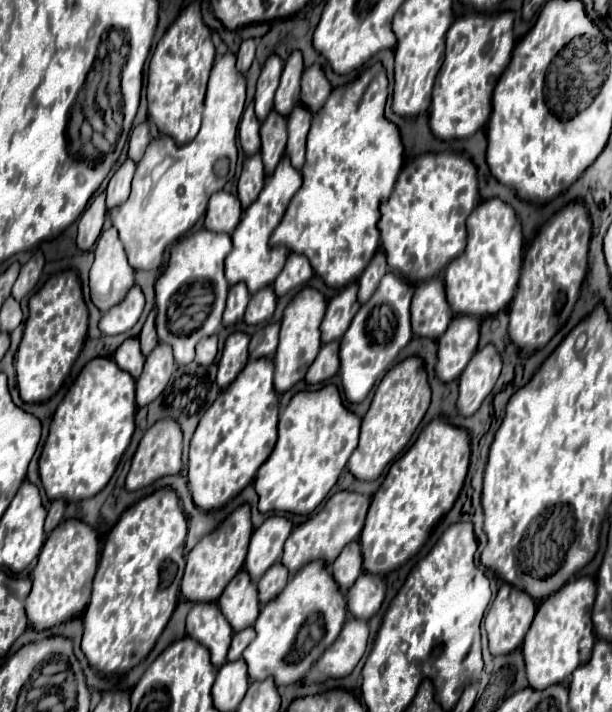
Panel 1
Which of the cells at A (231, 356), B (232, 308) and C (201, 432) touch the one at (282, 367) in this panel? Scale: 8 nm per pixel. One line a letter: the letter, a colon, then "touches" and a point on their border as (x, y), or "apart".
A: apart
B: apart
C: touches (273, 376)

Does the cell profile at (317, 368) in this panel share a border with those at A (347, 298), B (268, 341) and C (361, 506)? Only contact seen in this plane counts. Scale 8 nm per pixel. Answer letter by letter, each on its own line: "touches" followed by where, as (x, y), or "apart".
A: touches (330, 341)
B: apart
C: apart

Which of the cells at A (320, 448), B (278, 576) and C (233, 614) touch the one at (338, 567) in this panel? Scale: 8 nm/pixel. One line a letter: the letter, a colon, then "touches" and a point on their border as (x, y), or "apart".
A: apart
B: apart
C: apart

